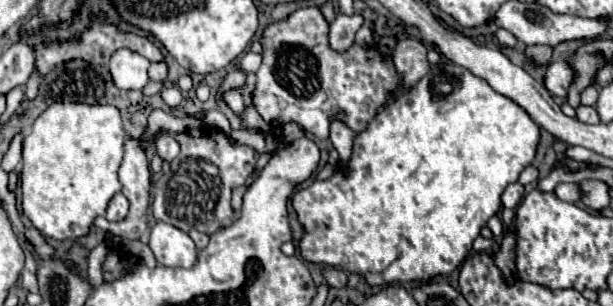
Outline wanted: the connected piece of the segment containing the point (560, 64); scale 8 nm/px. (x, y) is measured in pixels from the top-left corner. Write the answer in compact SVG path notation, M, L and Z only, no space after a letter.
M568 56L554 60L546 70L546 88L552 96L566 98L572 80L574 80L574 68L572 68Z

